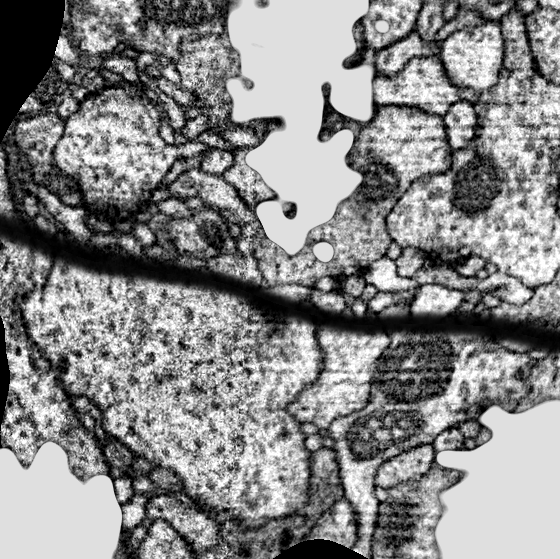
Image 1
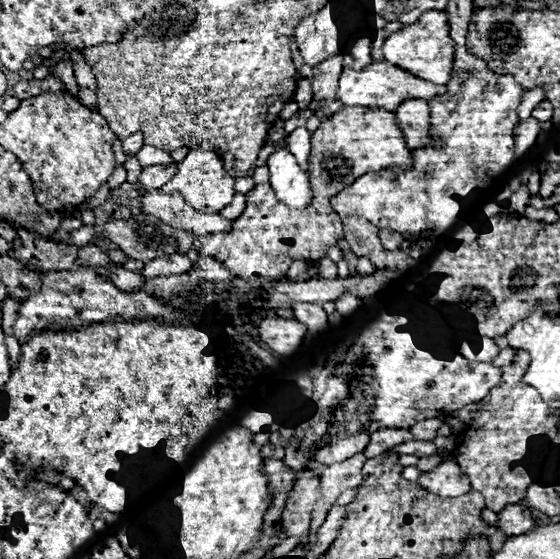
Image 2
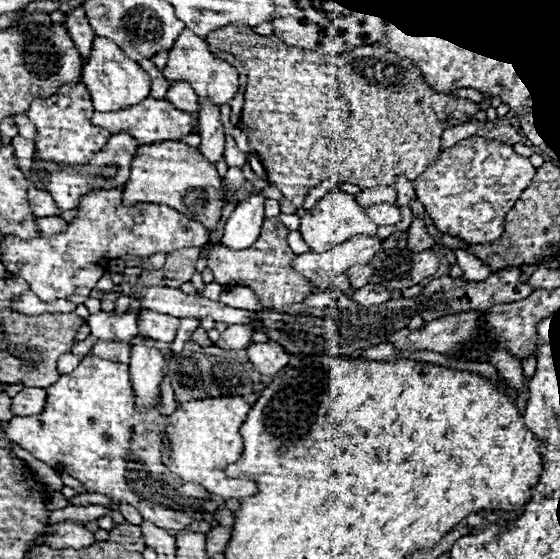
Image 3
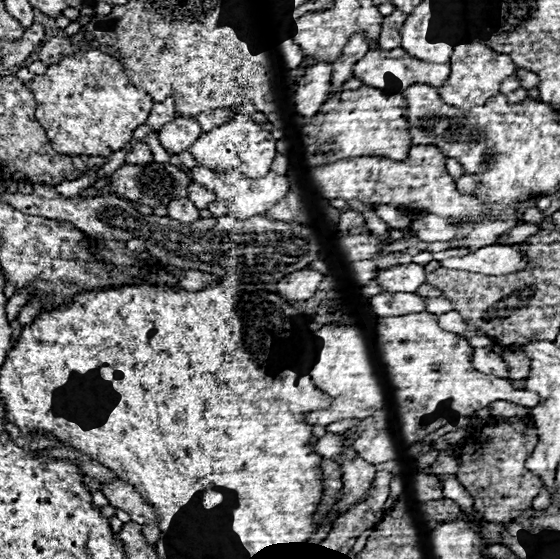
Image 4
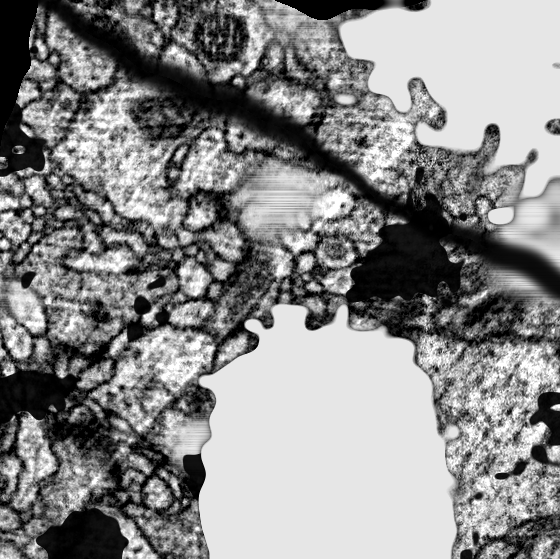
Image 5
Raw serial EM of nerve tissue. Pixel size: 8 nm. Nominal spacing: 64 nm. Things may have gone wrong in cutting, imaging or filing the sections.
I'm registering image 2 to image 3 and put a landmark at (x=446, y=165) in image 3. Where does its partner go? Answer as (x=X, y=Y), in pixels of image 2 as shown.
(x=85, y=124)

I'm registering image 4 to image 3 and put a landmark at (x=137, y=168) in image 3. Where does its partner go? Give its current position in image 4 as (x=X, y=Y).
(x=394, y=116)

